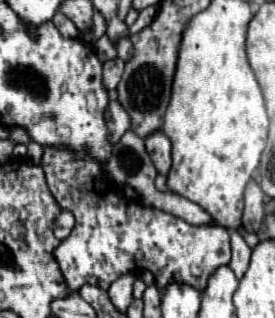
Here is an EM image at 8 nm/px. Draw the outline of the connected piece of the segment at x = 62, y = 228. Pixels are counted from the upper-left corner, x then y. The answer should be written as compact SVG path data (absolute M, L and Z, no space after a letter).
M64 210L64 212L56 218L56 222L54 222L54 234L56 234L60 240L66 240L66 238L70 236L74 224L76 224L74 214L68 212L68 210Z

